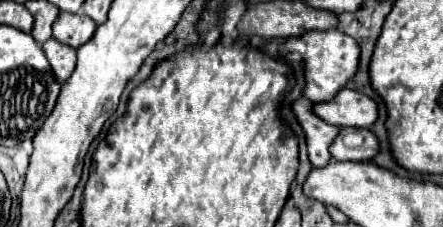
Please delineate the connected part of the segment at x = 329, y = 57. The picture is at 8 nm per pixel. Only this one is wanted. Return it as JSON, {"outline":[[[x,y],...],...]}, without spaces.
{"outline":[[[329,29],[329,31],[309,31],[307,35],[301,37],[289,37],[285,43],[279,47],[279,55],[285,57],[287,53],[297,51],[303,57],[303,75],[305,75],[305,87],[303,87],[303,97],[311,99],[313,103],[333,99],[333,95],[345,87],[345,83],[355,75],[357,65],[359,65],[359,47],[355,39],[349,35]]]}

